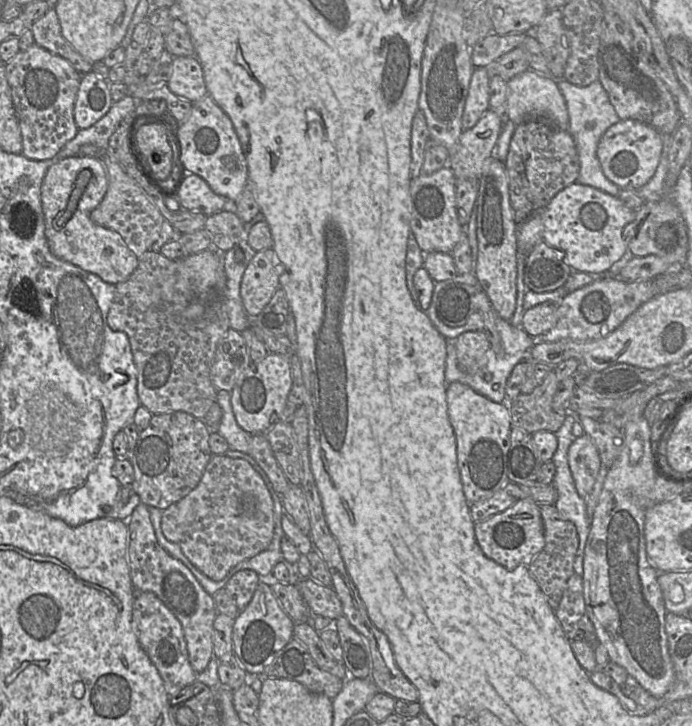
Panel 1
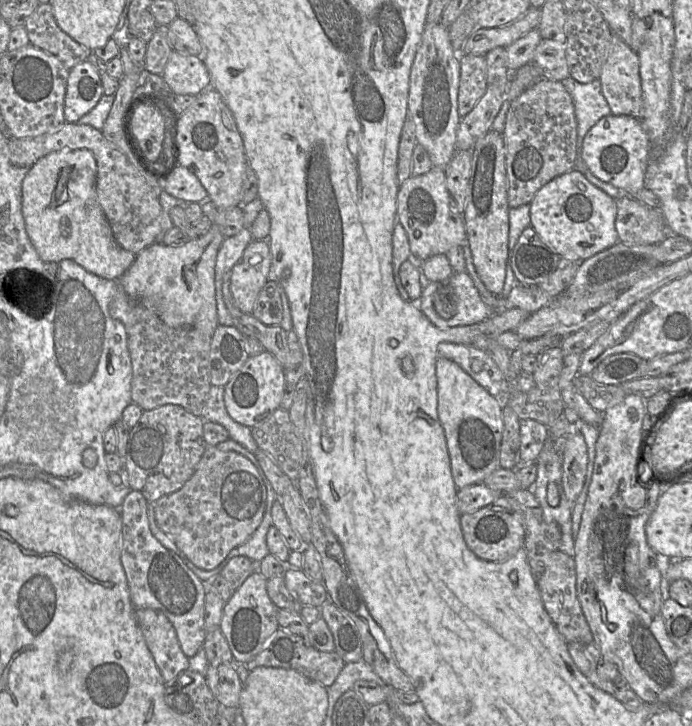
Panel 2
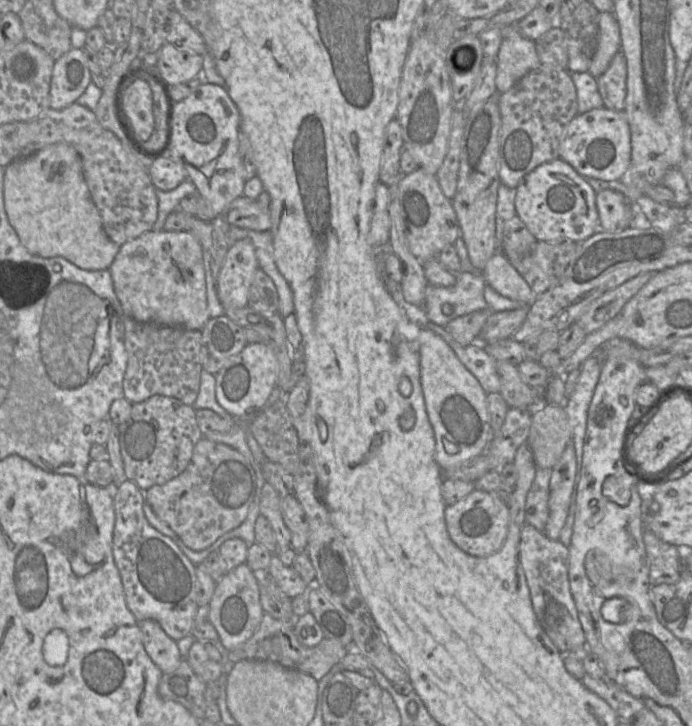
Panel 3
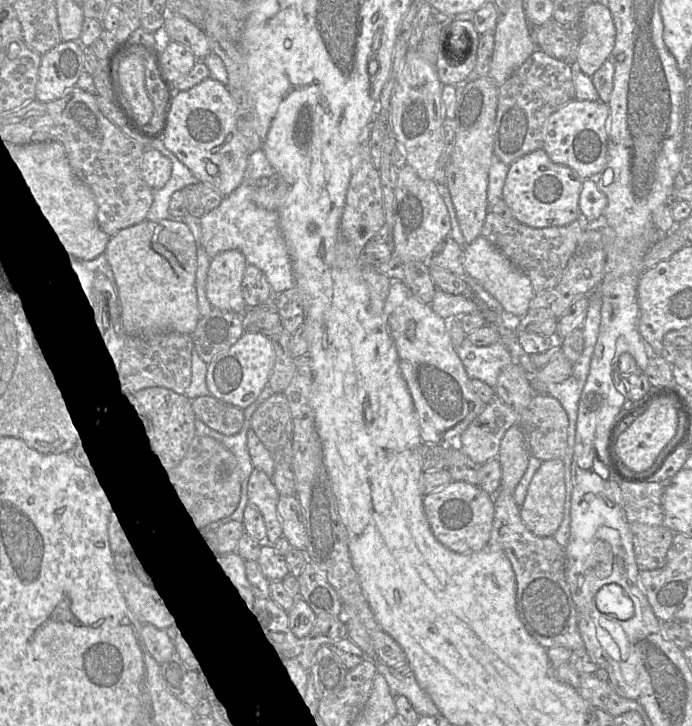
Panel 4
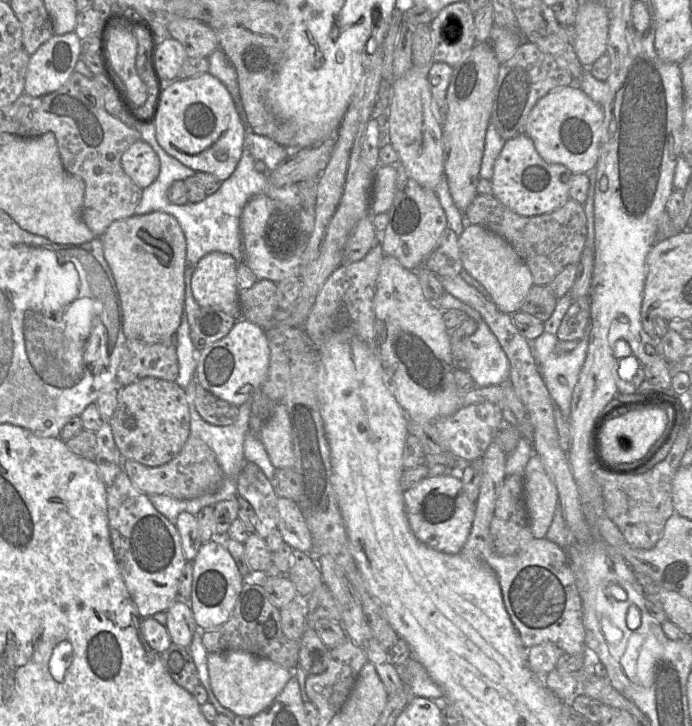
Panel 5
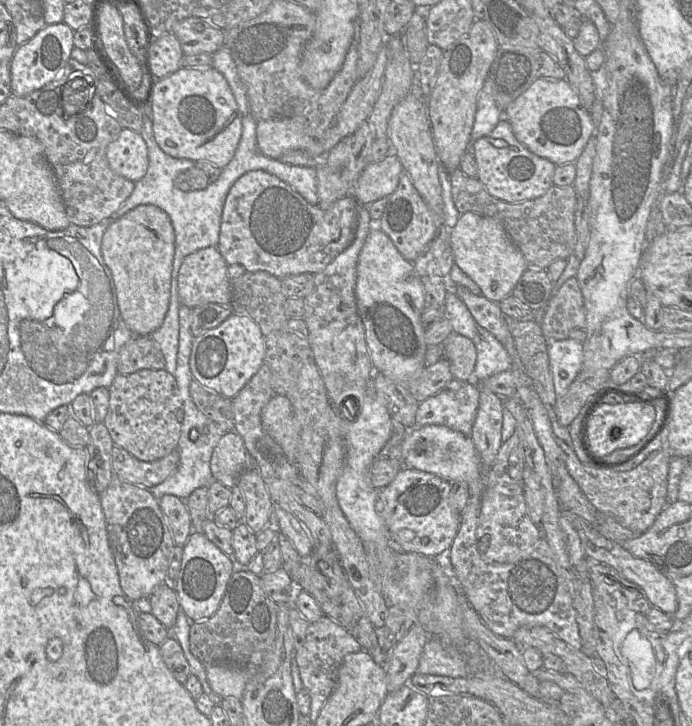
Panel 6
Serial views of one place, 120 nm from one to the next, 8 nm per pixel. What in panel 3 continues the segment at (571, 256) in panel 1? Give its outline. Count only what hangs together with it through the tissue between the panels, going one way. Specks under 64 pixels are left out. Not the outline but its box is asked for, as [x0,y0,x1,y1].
[515,159,602,242]

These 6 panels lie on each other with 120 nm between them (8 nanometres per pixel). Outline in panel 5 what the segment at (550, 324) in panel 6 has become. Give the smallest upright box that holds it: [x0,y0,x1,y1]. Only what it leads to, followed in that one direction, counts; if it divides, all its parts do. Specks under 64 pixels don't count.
[556,295,590,341]

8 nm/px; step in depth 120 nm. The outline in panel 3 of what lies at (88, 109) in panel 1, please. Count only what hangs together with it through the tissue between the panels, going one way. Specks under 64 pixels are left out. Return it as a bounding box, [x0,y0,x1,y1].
[50,48,91,110]

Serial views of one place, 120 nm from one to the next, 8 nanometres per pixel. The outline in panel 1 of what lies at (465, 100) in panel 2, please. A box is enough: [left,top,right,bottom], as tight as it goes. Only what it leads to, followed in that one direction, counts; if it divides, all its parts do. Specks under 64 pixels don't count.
[462,68,489,130]

